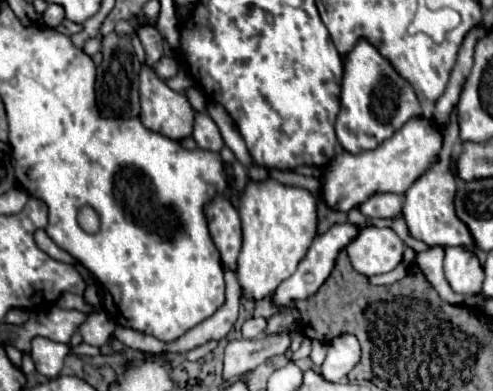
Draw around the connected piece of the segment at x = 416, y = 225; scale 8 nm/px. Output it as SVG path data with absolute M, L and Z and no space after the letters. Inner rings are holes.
M457 108L453 110L449 126L444 131L443 150L437 158L437 162L405 192L403 200L403 216L407 218L409 232L415 240L423 240L427 246L473 246L471 232L467 226L455 216L453 198L455 198L455 178L449 172L449 160L451 160L451 148L459 140L459 126L457 120Z

